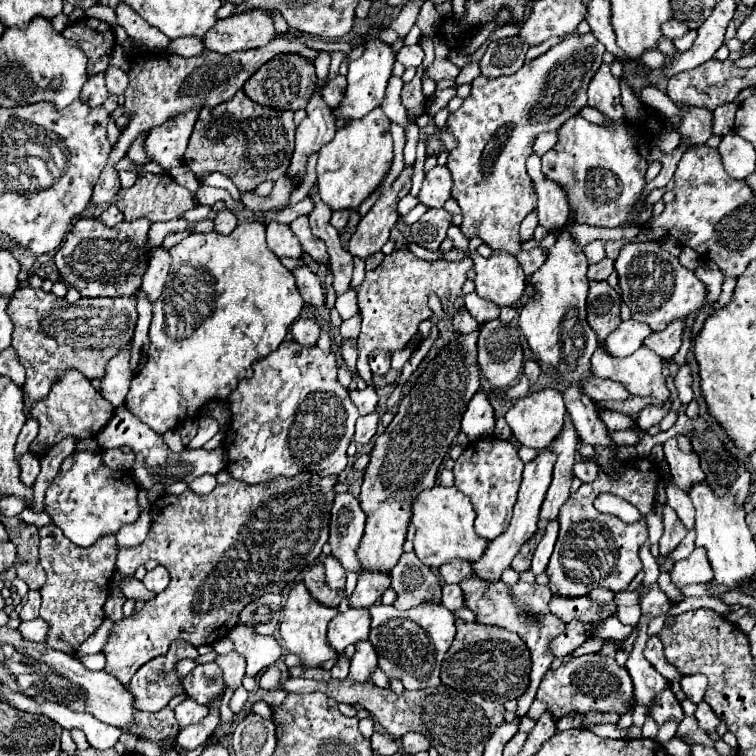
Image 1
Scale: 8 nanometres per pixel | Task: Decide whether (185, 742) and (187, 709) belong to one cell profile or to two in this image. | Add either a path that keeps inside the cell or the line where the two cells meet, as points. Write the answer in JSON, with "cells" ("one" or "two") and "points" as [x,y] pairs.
{"cells":"two","points":[[179,730],[183,730],[186,726],[197,724],[198,722],[200,722],[200,720],[203,720],[208,715],[207,707]]}

